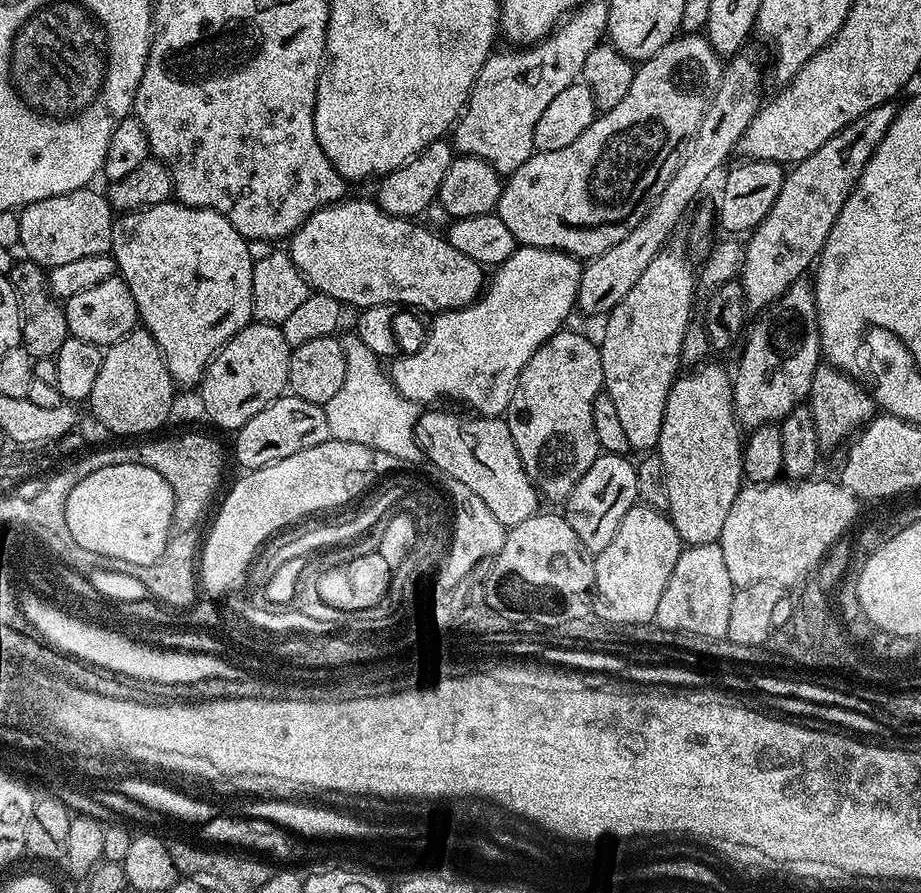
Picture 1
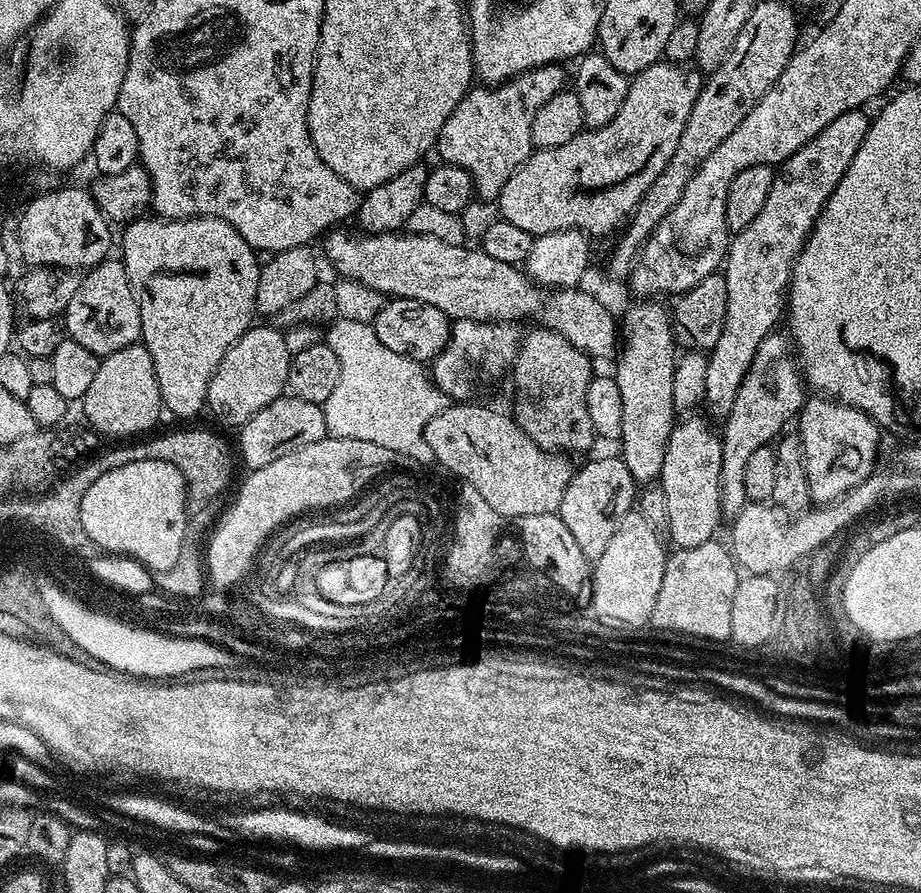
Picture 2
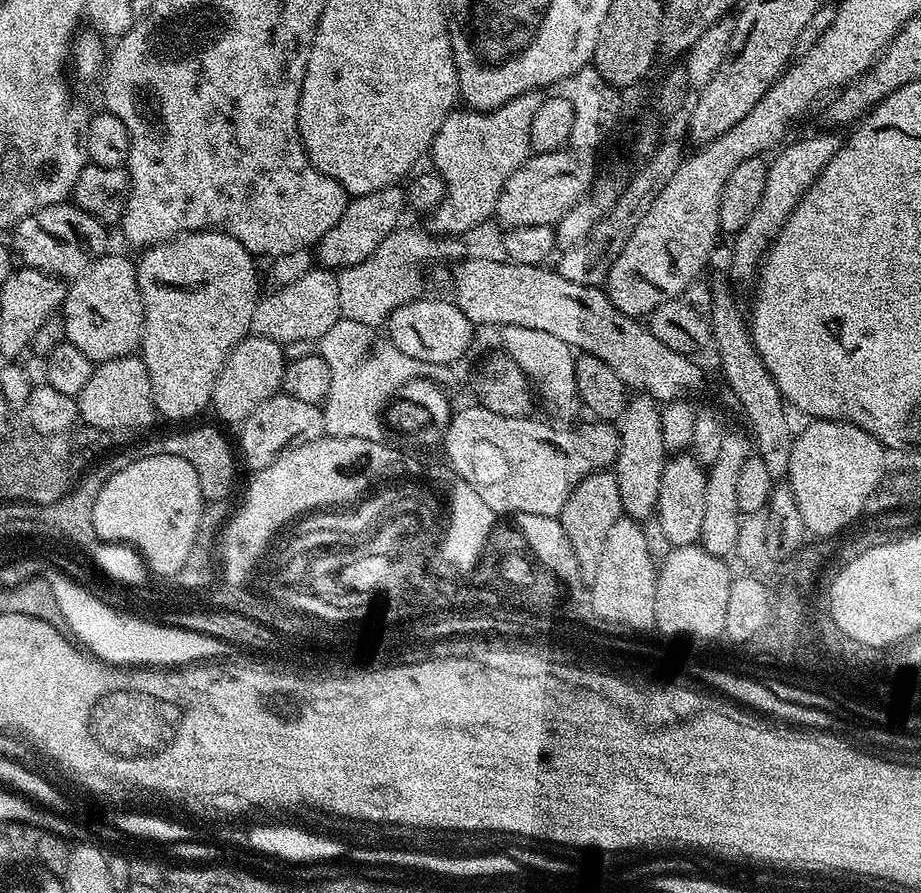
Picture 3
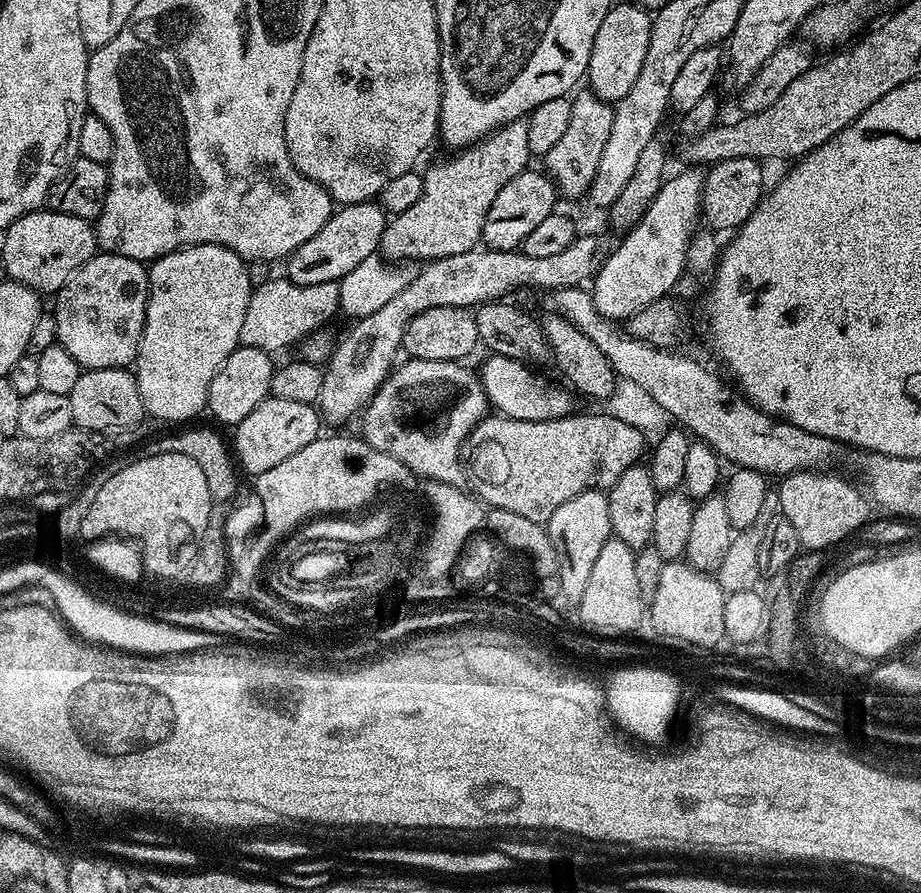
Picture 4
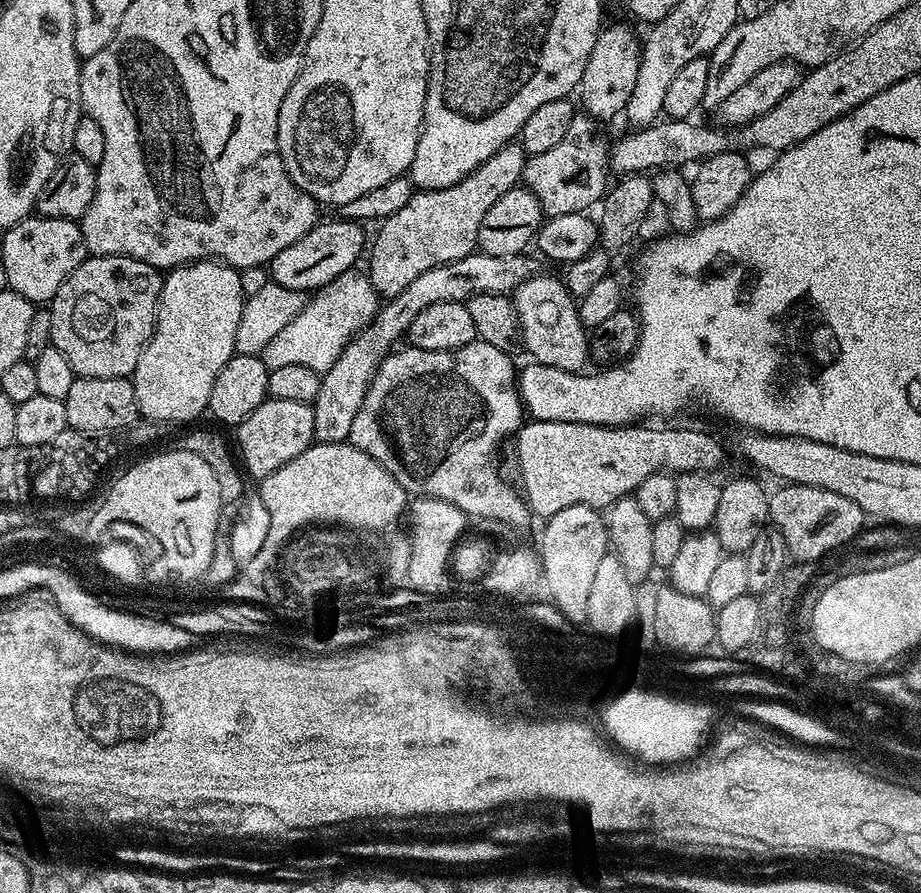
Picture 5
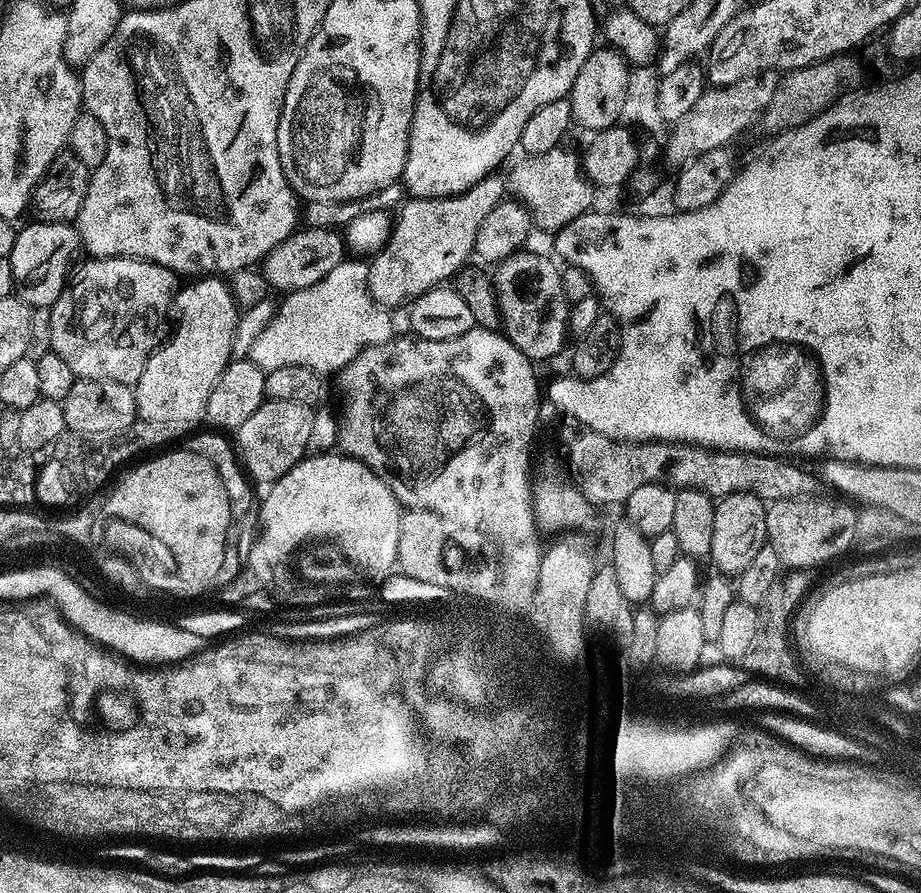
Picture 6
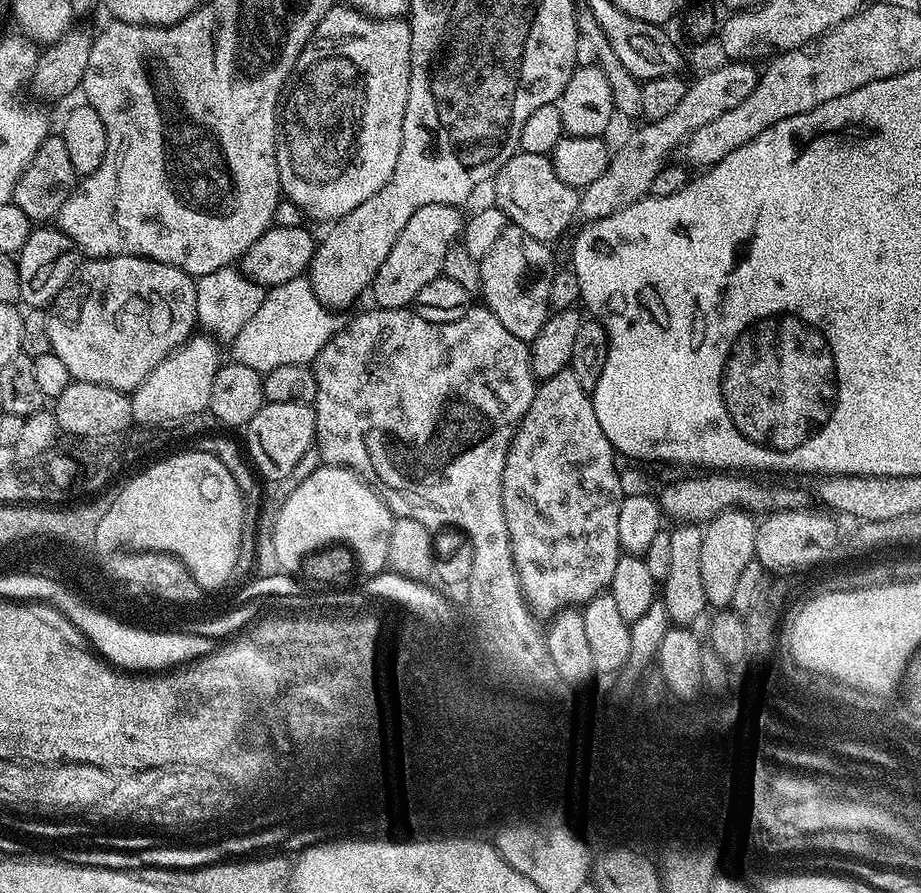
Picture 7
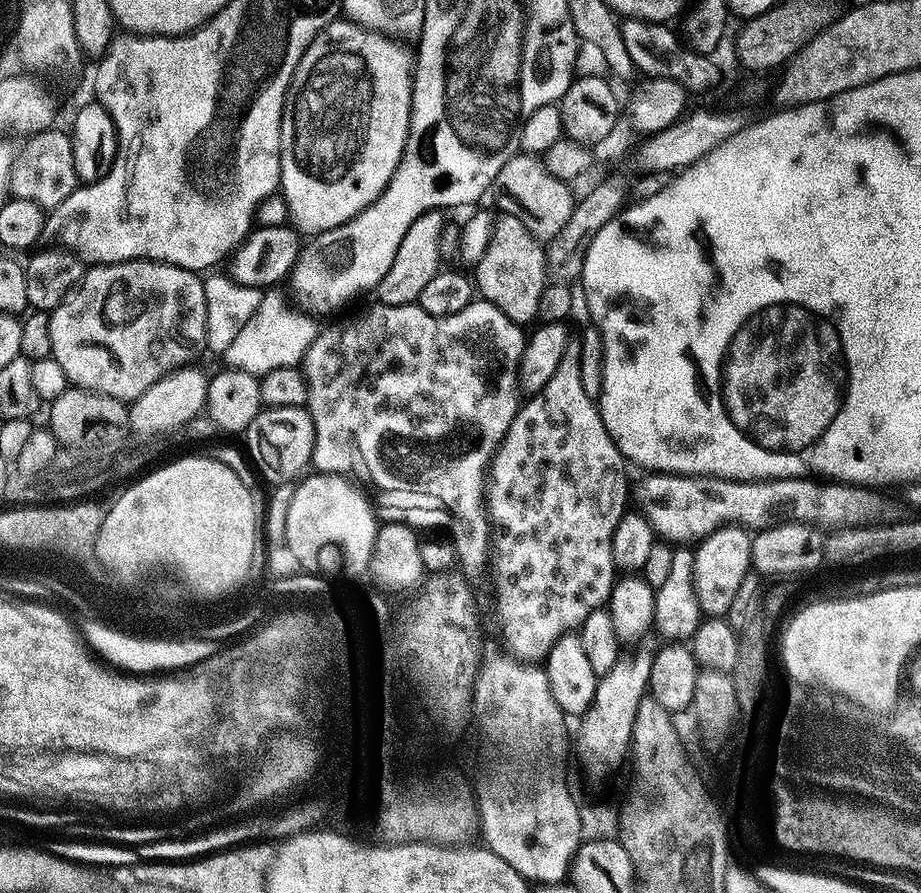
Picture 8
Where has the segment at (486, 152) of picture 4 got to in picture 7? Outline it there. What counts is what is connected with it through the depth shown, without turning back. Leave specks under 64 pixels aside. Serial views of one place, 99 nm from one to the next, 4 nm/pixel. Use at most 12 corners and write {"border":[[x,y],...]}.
{"border":[[454,204],[414,210],[370,285],[407,308],[444,271],[465,217]]}

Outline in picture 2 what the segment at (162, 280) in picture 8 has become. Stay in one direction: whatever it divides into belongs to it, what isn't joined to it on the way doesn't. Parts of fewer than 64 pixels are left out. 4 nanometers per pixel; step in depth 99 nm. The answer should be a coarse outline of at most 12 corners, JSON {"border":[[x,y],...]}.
{"border":[[123,263],[83,273],[62,314],[71,340],[101,358],[140,340]]}

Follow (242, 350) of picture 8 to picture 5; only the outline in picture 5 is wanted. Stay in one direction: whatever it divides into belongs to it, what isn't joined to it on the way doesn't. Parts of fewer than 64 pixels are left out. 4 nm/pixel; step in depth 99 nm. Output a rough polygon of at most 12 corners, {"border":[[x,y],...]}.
{"border":[[359,269],[317,289],[261,352],[272,371],[334,366],[380,309]]}

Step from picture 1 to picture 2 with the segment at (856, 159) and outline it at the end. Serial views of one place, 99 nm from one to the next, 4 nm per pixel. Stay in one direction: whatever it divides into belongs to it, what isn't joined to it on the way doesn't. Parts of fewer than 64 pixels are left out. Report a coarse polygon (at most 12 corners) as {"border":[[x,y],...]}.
{"border":[[838,114],[772,173],[722,265],[703,407],[722,422],[781,323],[792,268],[870,116]]}

